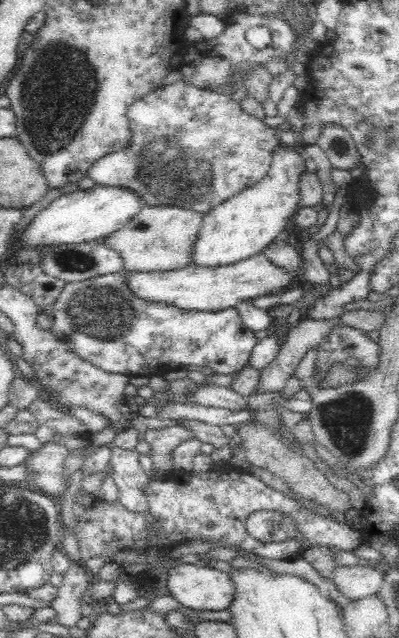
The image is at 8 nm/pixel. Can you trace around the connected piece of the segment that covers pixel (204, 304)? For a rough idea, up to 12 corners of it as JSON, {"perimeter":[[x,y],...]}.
{"perimeter":[[261,252],[237,263],[124,272],[139,299],[219,311],[284,291]]}

